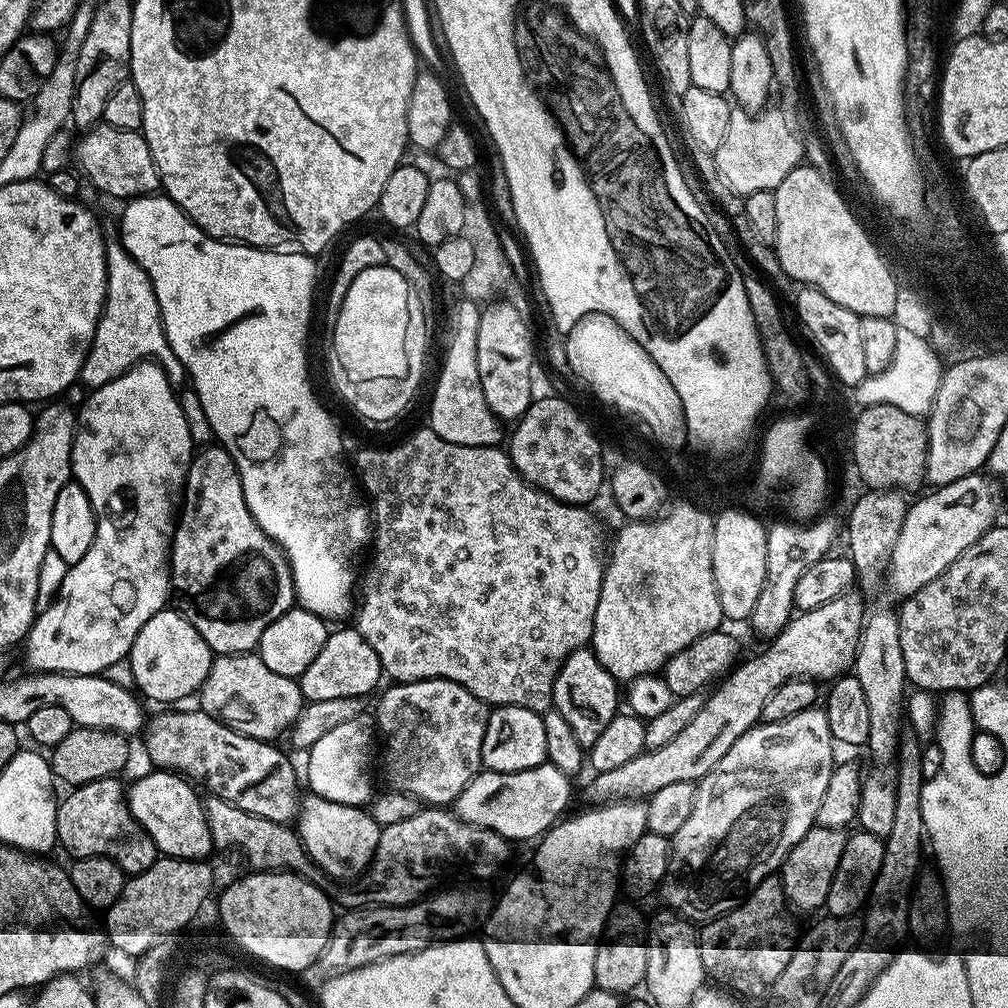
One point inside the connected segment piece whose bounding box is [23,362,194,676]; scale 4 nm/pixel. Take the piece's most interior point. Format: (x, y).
(132, 448)

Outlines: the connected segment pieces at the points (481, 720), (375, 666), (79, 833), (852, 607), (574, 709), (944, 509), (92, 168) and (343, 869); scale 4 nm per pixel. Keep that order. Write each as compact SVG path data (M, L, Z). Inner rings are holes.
M409 680L396 682L384 693L374 711L374 728L378 733L378 760L384 763L384 780L389 789L412 796L424 806L455 805L458 794L482 770L482 738L486 738L486 722L490 711L466 686L449 680Z
M348 626L341 632L333 631L328 641L318 650L318 658L306 666L306 670L298 678L298 683L305 701L325 700L326 698L367 697L367 692L377 691L376 683L382 680L382 669L378 662L378 654L374 654L374 646L362 638L355 627Z
M107 776L73 787L72 793L56 805L56 839L73 852L73 857L105 856L126 874L145 872L158 858L156 843L130 814L126 788L120 782L115 776Z
M845 594L818 606L809 612L800 612L793 615L788 621L788 625L781 630L771 641L772 646L760 652L757 656L746 661L745 664L739 663L723 679L719 686L720 689L711 697L705 699L702 710L694 714L694 719L674 737L674 742L670 742L661 748L641 751L641 756L636 754L629 755L629 758L623 766L616 767L615 770L606 770L597 772L591 778L592 781L584 788L584 796L588 799L589 805L609 804L617 800L635 800L643 801L649 796L653 796L662 786L670 786L674 782L699 782L704 779L706 774L710 774L720 764L720 759L746 734L750 729L755 728L762 710L766 706L766 698L782 686L782 682L787 680L799 680L801 678L821 678L820 676L829 676L834 678L845 670L853 667L853 661L856 659L856 650L860 642L860 633L864 628L866 613L865 601L860 601L853 594Z
M591 647L580 648L574 654L570 654L564 659L564 664L560 668L560 673L556 676L552 684L552 703L555 711L570 722L570 730L574 730L574 738L585 750L592 747L594 742L602 735L602 730L610 726L610 722L618 715L616 703L621 703L622 696L616 693L618 681L611 676L598 662L596 653Z
M971 472L968 476L958 478L949 484L941 484L929 496L924 496L920 501L909 503L906 522L902 522L902 530L898 534L896 547L892 549L890 563L886 568L886 576L892 579L892 588L900 598L913 596L926 582L934 582L938 574L942 574L954 561L982 538L997 523L996 515L1000 512L1000 496L993 481L980 472Z
M99 123L95 128L87 129L80 140L80 149L76 156L80 159L79 171L100 192L109 192L112 196L135 198L153 195L161 187L160 172L146 146L143 131L114 130L114 126Z
M308 794L299 805L299 824L300 841L304 843L308 856L325 877L333 876L336 880L352 882L367 872L376 853L382 827L378 822L374 822L371 811Z

